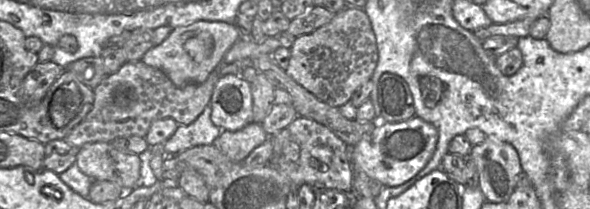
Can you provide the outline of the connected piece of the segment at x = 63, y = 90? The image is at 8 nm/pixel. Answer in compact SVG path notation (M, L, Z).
M62 84L55 91L49 104L48 112L53 126L66 126L78 113L81 102L81 93L75 84Z

